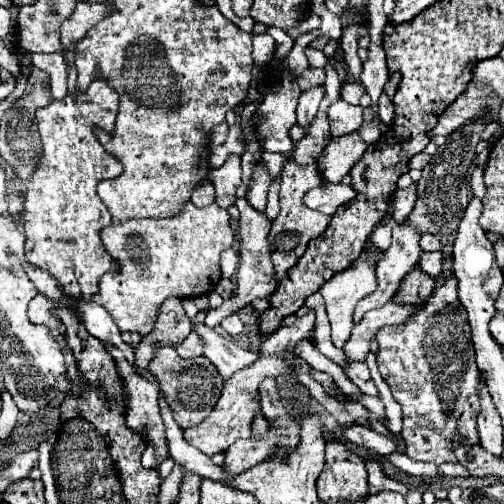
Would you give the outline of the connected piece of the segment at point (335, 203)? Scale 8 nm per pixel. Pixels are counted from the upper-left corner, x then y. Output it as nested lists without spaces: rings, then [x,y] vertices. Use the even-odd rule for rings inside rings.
[[[326,184],[326,188],[318,186],[318,188],[310,190],[304,196],[304,202],[312,210],[324,212],[326,216],[334,216],[334,212],[342,204],[350,202],[354,196],[356,196],[356,190],[352,186],[346,186],[346,184]]]

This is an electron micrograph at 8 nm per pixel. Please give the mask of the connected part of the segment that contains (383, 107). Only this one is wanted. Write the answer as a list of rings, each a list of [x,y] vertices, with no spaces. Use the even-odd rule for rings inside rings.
[[[386,94],[380,96],[378,108],[380,108],[380,120],[382,120],[386,126],[392,128],[392,124],[394,124],[394,104],[392,104],[392,100],[388,100]]]

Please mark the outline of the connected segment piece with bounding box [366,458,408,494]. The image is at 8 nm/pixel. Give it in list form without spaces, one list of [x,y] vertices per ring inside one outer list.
[[[368,458],[366,460],[366,470],[368,470],[368,482],[370,486],[374,486],[376,490],[392,490],[392,492],[400,492],[400,494],[406,494],[408,488],[402,484],[402,482],[396,482],[392,478],[388,478],[382,470],[380,470],[380,464],[374,460],[374,458]]]

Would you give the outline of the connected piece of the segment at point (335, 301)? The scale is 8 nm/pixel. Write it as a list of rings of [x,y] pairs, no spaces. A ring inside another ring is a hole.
[[[362,250],[362,254],[360,254],[358,260],[354,260],[346,270],[338,272],[332,280],[328,280],[322,286],[320,292],[322,292],[324,300],[326,300],[326,312],[328,312],[330,326],[332,326],[332,342],[334,342],[336,348],[344,348],[346,340],[350,338],[350,332],[354,328],[352,314],[354,314],[354,308],[356,308],[358,300],[362,300],[364,296],[372,294],[376,288],[378,288],[378,280],[376,280],[376,260],[374,260],[374,256],[368,250]]]

